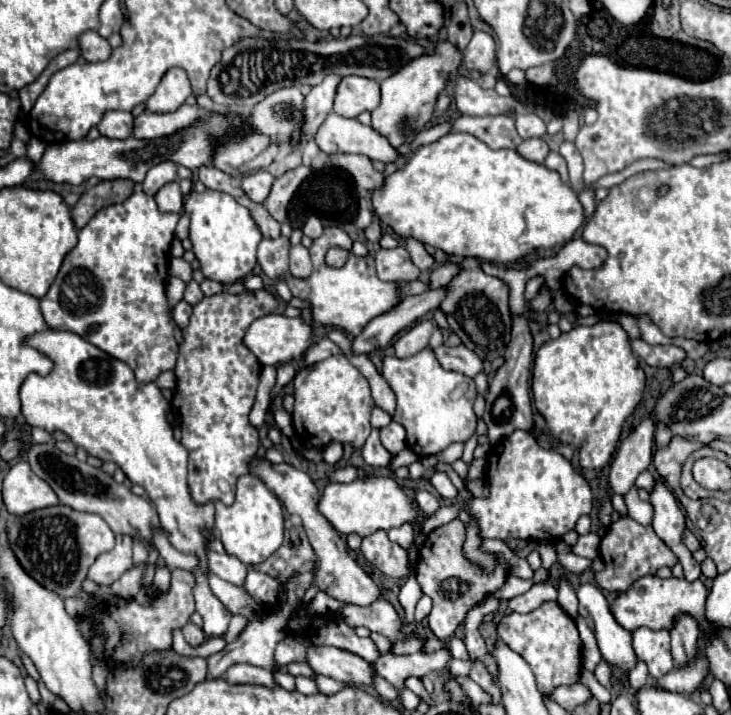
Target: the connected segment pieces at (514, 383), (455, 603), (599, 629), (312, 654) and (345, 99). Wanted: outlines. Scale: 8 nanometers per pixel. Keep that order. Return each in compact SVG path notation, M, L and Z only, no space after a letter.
M513 317L513 331L511 341L505 353L503 367L495 373L489 391L485 393L485 415L483 421L489 427L489 441L495 445L497 441L505 439L509 433L523 429L529 431L533 427L533 413L531 413L531 399L529 399L529 365L533 353L533 339L529 333L527 317Z
M453 519L447 525L441 525L433 533L427 535L425 543L419 549L419 563L417 563L417 583L425 595L433 599L433 609L427 617L429 629L439 637L439 639L449 639L453 631L463 623L465 613L479 601L485 599L485 595L493 593L499 589L507 577L507 563L501 557L501 565L495 569L493 575L483 573L475 565L471 565L463 557L463 541L465 541L465 525L459 519Z
M583 583L577 589L578 613L595 633L603 659L625 671L635 667L635 651L631 645L631 633L623 629L609 607L603 591L593 583Z
M311 645L307 651L307 661L317 673L333 677L345 685L373 685L375 665L349 651L327 645Z
M343 77L337 87L335 113L341 117L357 117L363 111L373 111L379 105L379 83L367 77Z

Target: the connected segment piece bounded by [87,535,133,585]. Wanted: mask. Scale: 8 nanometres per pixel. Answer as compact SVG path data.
M117 535L117 545L113 551L103 553L89 569L89 579L97 585L113 585L127 569L133 567L133 539L129 535Z

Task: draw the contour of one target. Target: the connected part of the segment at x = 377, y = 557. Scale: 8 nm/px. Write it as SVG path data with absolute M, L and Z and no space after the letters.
M375 531L373 535L363 537L361 553L387 577L401 579L409 575L407 549L399 547L397 543L391 543L385 531Z

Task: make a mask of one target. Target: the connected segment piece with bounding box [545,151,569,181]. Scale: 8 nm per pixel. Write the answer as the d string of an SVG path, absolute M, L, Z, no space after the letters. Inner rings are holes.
M551 151L551 153L547 155L547 159L545 159L545 165L547 165L549 169L555 169L555 171L559 171L563 181L567 181L567 179L569 179L569 175L567 175L567 163L565 163L565 159L563 159L563 157L561 157L557 151Z

